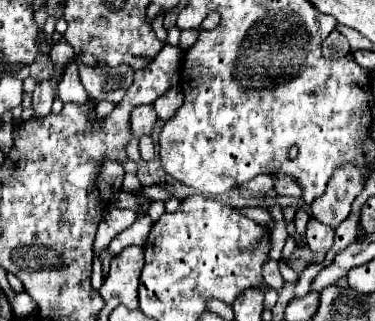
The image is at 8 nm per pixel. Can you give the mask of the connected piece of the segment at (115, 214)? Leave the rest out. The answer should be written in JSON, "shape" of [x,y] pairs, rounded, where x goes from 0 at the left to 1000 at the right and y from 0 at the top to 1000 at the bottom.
{"shape":[[[288,645],[277,657],[277,682],[261,701],[256,720],[256,751],[251,751],[251,788],[267,788],[272,776],[288,769],[288,757],[336,707],[357,695],[357,657],[347,651],[315,651],[315,645]]]}

